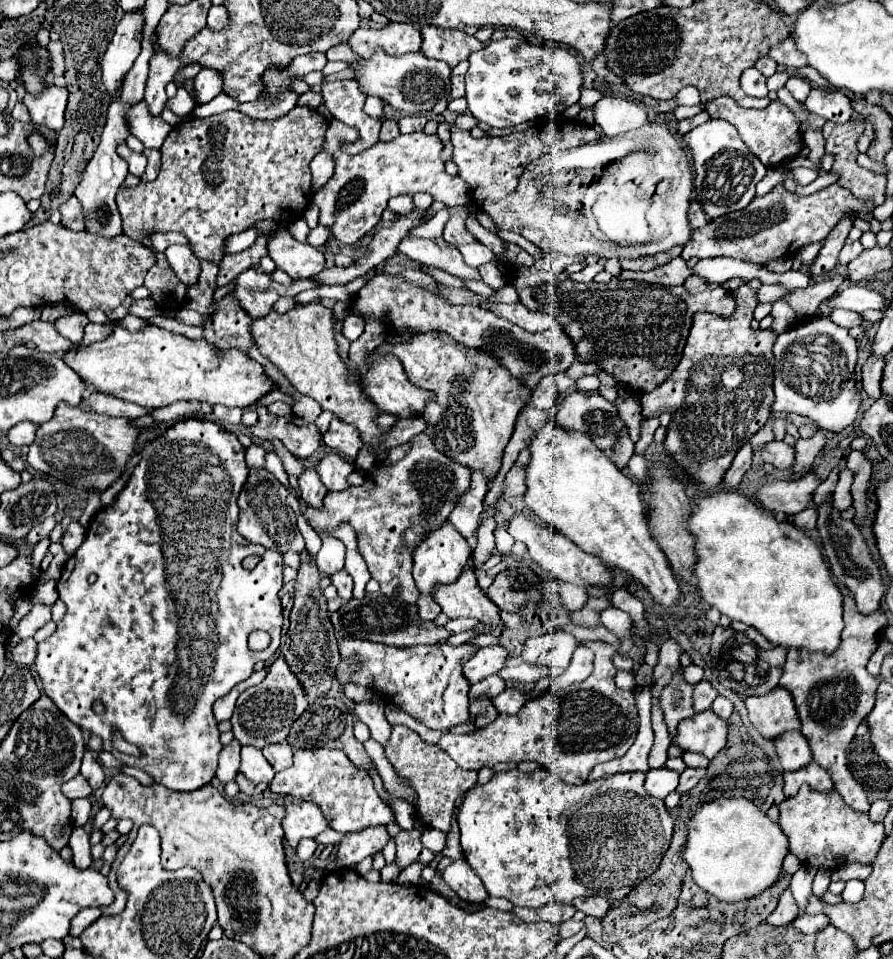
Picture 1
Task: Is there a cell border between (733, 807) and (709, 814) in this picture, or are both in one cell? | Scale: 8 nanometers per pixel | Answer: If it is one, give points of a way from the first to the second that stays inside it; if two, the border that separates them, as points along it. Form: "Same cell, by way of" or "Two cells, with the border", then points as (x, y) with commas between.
Same cell, by way of (721, 815)

